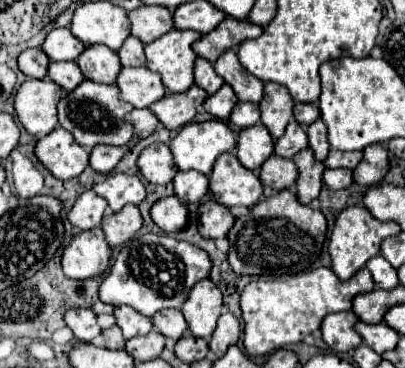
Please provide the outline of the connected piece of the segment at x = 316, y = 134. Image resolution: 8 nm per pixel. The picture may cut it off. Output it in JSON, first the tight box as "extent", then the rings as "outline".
{"extent":[306,119,330,161],"outline":[[[322,119],[314,121],[312,125],[306,127],[308,139],[310,139],[310,149],[314,149],[314,157],[318,157],[318,161],[326,161],[328,151],[330,151],[330,143],[328,143],[328,131]]]}

